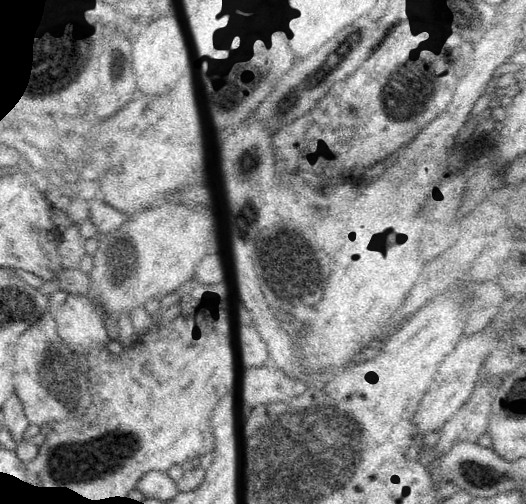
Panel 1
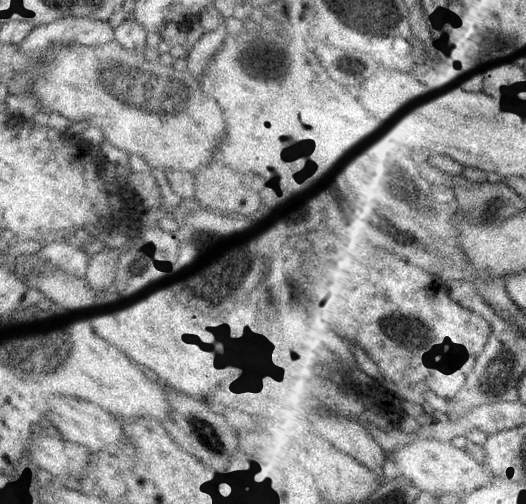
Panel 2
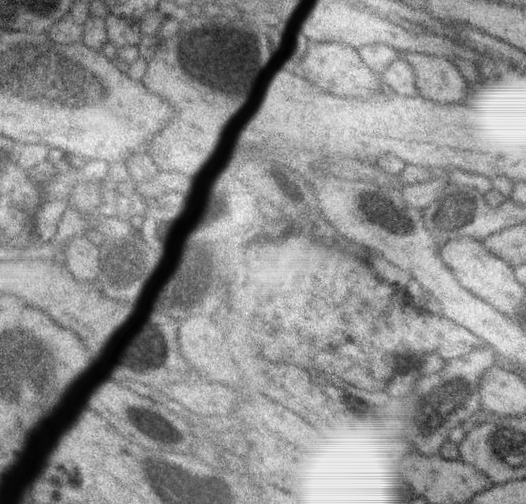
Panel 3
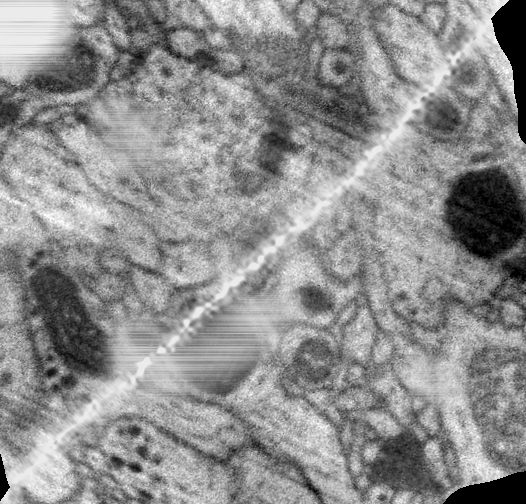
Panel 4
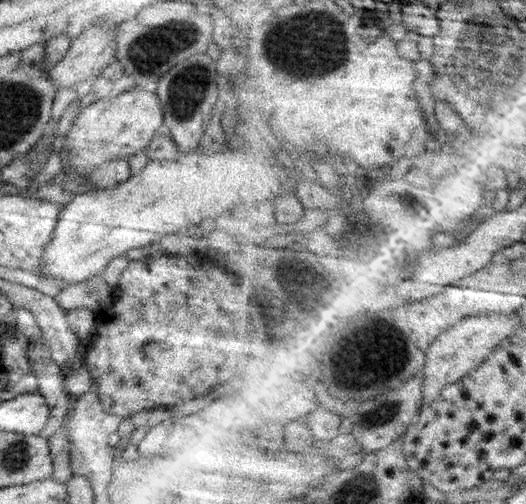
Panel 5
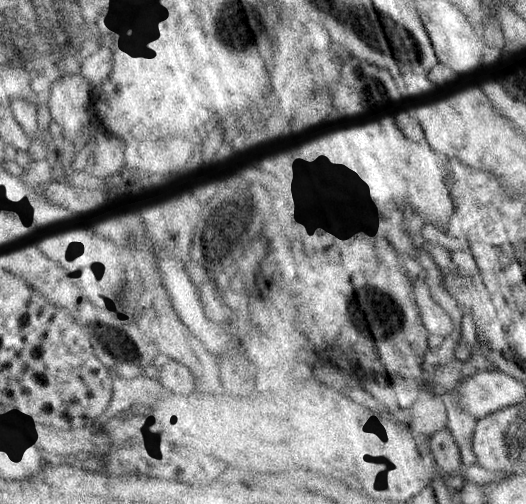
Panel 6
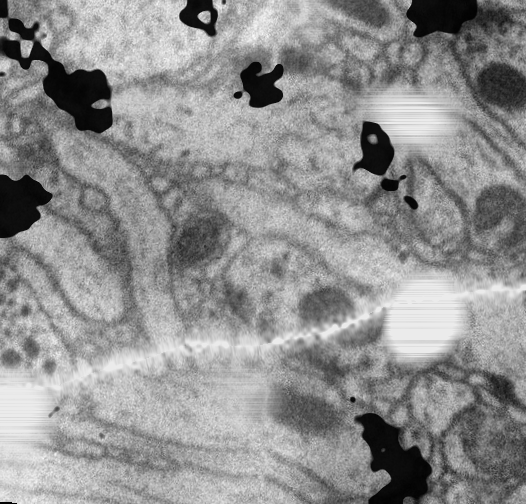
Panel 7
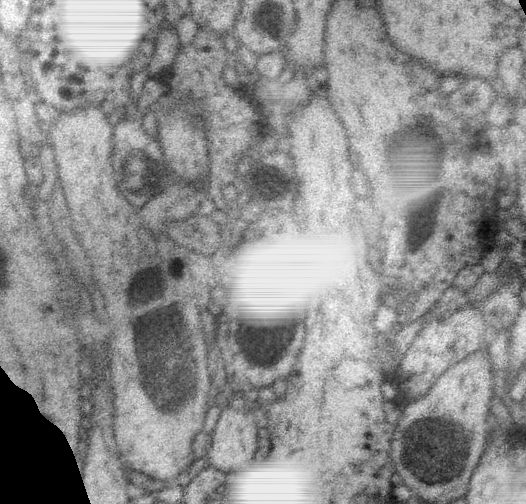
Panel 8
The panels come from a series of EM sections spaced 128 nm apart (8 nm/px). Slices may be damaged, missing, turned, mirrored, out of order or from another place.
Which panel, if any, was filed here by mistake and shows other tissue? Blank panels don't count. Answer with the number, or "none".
none

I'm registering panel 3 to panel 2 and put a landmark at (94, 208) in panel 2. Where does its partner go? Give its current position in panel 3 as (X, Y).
(71, 221)

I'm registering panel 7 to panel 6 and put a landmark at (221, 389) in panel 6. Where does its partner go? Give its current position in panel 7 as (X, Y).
(198, 377)

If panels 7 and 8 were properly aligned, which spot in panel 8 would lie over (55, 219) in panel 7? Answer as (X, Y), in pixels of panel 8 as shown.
(231, 47)

